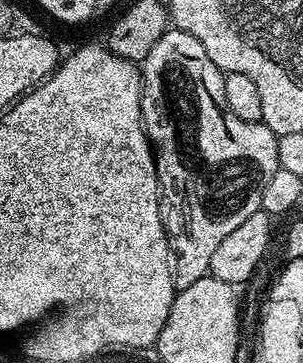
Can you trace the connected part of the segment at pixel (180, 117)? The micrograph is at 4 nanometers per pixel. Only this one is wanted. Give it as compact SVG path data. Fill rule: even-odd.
M176 29L166 31L163 37L159 37L159 41L155 41L155 49L151 49L151 53L147 53L139 70L142 86L141 121L145 124L146 135L151 137L158 160L206 159L209 165L242 165L241 163L246 163L253 170L253 176L249 179L249 188L246 191L244 188L243 191L243 199L246 199L246 203L241 201L230 206L226 210L229 212L219 216L218 219L212 219L205 212L208 210L204 206L194 206L192 208L193 219L197 222L197 227L183 228L178 233L177 239L175 235L175 262L172 264L173 286L180 289L187 285L195 285L195 281L208 275L211 257L218 245L222 243L223 237L227 237L227 233L232 233L238 225L243 225L243 221L247 221L247 217L251 217L251 213L261 210L263 189L267 185L267 181L271 181L271 177L275 177L275 173L281 166L277 152L278 135L263 121L259 123L243 121L240 117L235 117L235 113L231 113L231 105L227 105L227 93L223 90L225 75L217 68L215 61L211 61L211 57L207 57L207 49L203 49L203 45L199 45L199 41L195 41L195 37L191 37L191 33L183 33Z

